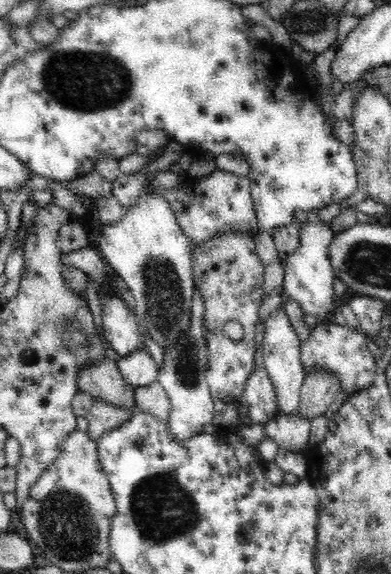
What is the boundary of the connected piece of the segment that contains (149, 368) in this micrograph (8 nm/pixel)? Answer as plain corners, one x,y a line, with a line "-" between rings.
142,346
134,355
127,358
120,357
117,364
123,378
134,387
150,386
152,382
157,381
159,367
154,358

